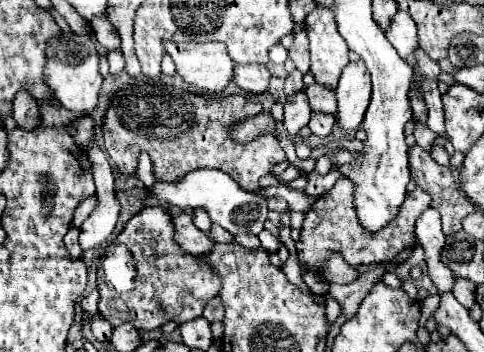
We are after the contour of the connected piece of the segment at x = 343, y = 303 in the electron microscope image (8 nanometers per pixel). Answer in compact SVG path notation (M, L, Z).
M378 265L374 271L368 271L368 273L362 273L354 283L348 283L348 285L330 285L330 295L340 303L340 309L342 309L342 315L346 319L352 319L354 313L358 311L358 305L362 301L362 297L366 297L366 293L372 289L372 283L382 277L384 273L384 265Z

